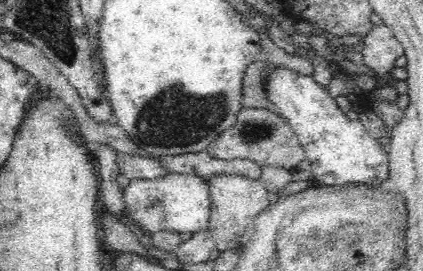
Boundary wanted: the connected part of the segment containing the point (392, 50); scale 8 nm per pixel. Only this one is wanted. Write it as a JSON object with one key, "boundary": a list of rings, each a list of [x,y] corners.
{"boundary":[[[382,24],[374,26],[365,36],[359,47],[364,64],[375,73],[376,85],[382,81],[378,77],[387,75],[395,67],[395,61],[404,55],[403,45],[396,39],[393,31]]]}

